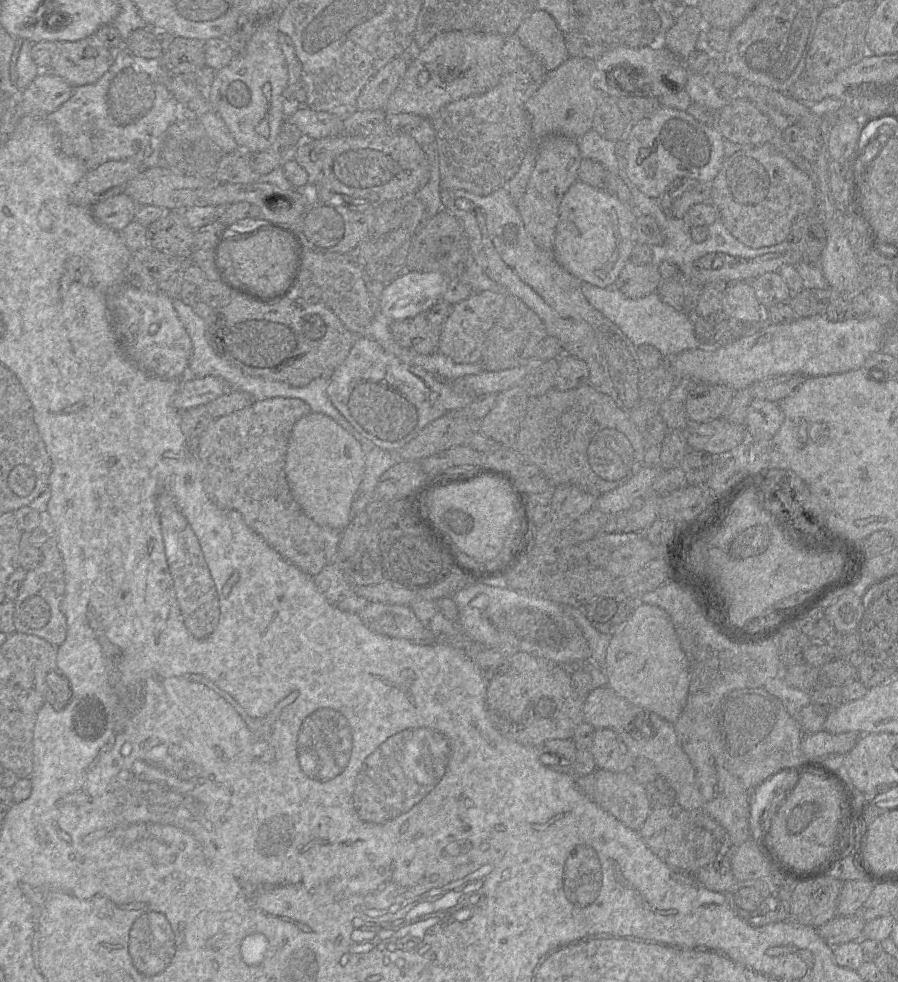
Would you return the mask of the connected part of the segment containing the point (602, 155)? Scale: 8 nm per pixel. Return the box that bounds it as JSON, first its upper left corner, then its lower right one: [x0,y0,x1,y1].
[577,130,619,173]

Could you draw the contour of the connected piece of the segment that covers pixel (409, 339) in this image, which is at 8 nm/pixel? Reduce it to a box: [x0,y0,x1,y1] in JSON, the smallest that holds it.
[390,301,453,355]

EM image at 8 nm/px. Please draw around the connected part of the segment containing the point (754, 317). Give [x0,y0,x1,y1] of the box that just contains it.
[722,281,764,323]

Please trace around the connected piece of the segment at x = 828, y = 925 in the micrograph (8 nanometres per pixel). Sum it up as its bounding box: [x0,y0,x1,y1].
[818,915,865,946]

